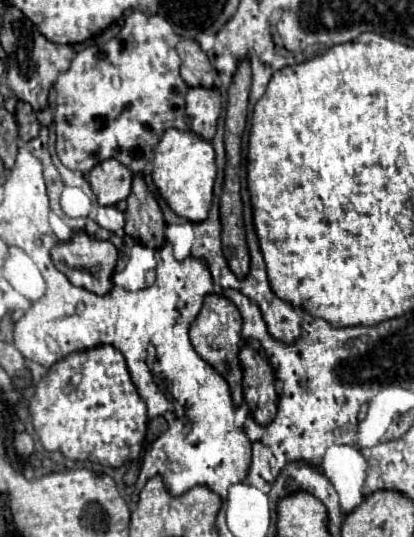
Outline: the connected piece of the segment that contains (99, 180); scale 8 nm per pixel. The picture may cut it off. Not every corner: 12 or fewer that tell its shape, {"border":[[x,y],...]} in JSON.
{"border":[[110,158],[88,182],[102,206],[130,194],[132,172]]}

